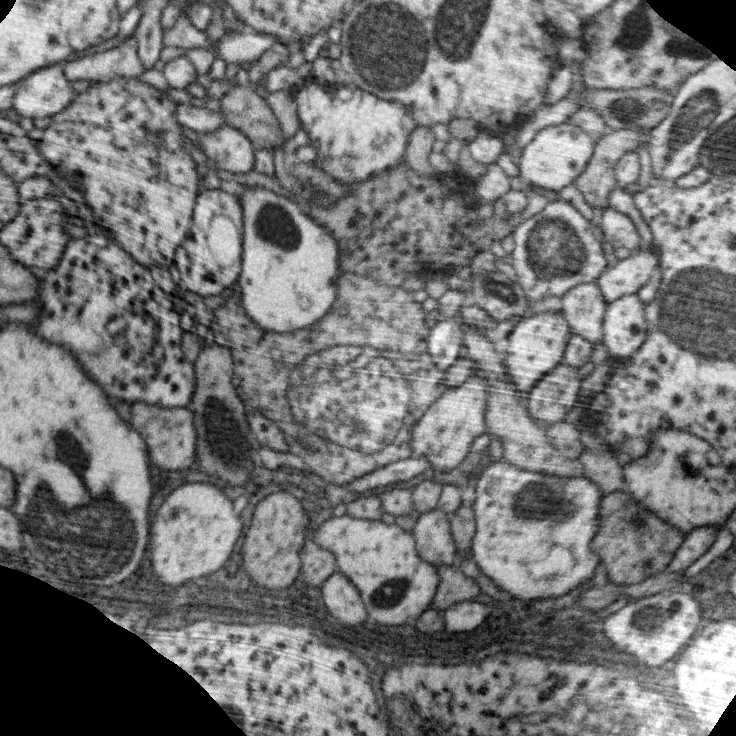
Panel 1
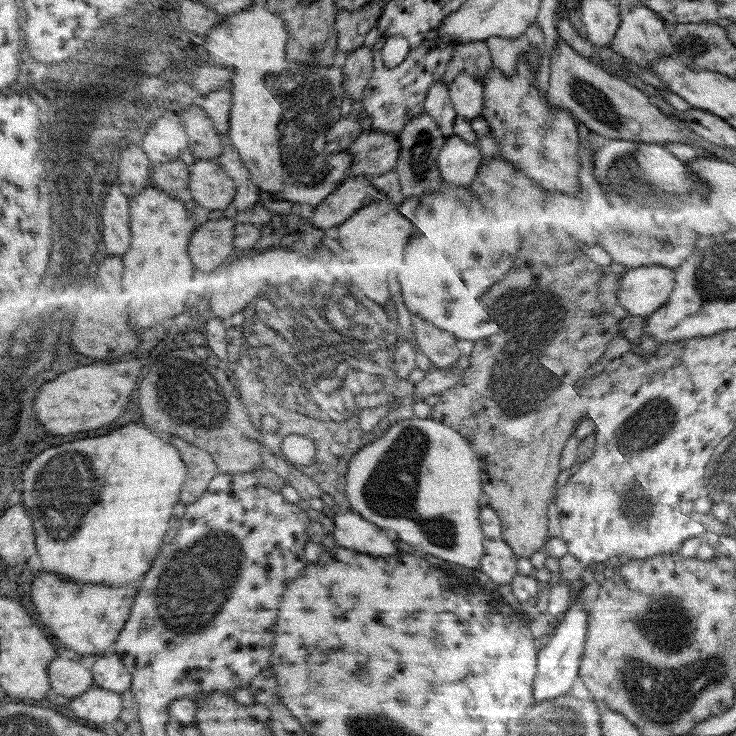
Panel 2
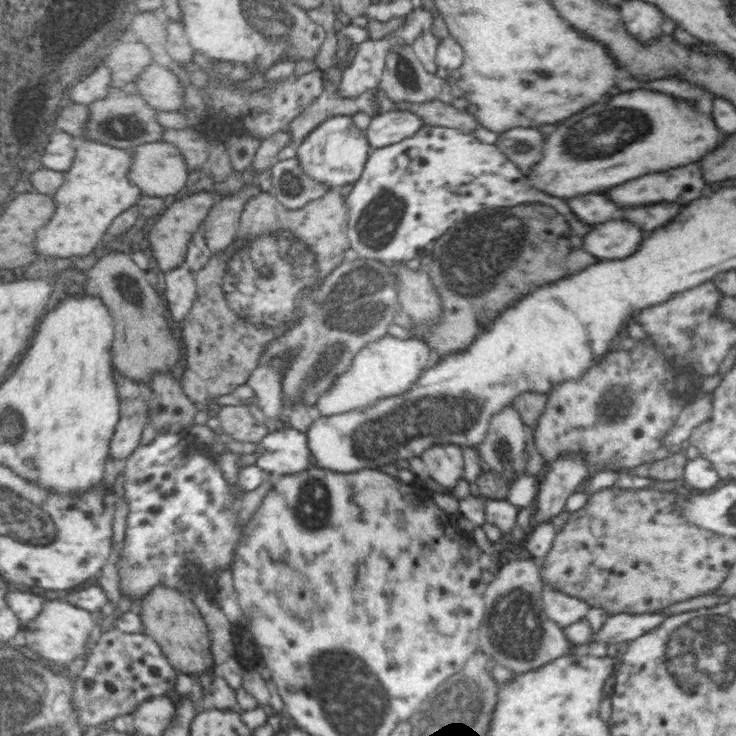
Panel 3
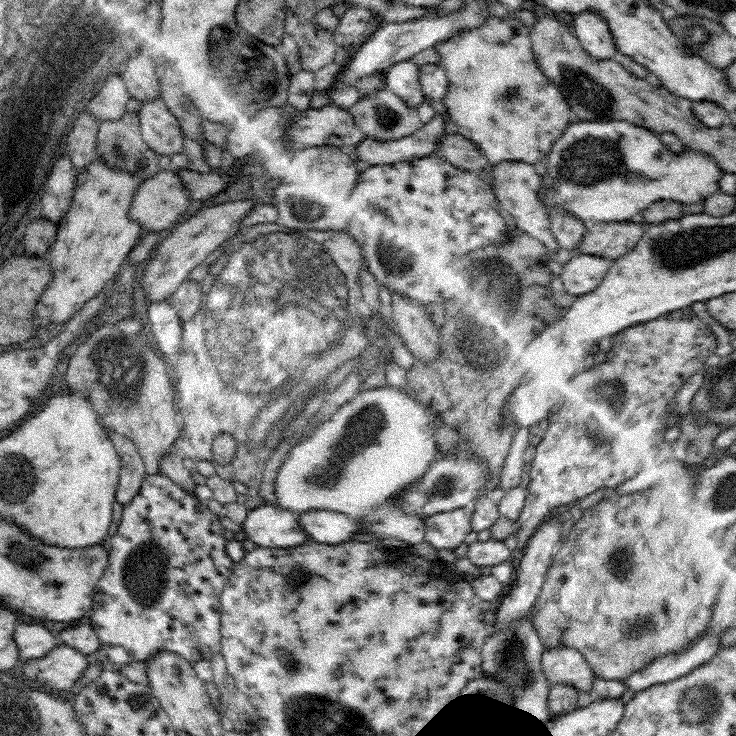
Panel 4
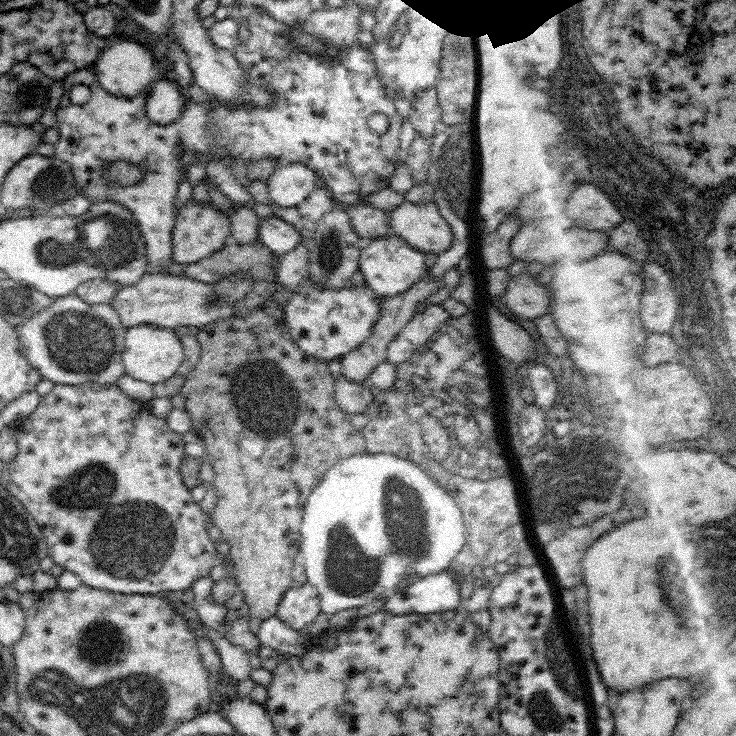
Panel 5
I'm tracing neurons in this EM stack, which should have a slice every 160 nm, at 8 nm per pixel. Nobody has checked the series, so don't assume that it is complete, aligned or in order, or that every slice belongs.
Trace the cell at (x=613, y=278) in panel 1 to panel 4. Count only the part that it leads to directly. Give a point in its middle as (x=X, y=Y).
(x=371, y=152)

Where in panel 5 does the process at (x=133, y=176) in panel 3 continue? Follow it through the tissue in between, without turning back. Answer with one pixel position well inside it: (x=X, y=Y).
(x=526, y=301)

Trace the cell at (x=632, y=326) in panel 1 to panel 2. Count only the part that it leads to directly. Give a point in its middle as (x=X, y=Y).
(x=467, y=95)

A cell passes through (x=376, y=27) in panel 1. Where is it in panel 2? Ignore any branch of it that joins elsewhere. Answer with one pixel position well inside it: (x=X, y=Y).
(x=649, y=424)

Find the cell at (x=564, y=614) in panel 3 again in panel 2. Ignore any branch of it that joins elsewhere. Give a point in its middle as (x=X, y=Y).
(x=619, y=733)

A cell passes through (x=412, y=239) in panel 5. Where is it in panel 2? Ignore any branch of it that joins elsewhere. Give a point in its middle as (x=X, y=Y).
(x=352, y=193)

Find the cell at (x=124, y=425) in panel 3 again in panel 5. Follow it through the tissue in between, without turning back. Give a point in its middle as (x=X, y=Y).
(x=564, y=553)

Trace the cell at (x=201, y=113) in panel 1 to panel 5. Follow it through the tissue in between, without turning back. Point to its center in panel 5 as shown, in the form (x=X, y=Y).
(x=272, y=634)

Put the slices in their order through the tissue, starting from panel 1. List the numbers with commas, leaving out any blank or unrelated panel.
1, 5, 2, 4, 3

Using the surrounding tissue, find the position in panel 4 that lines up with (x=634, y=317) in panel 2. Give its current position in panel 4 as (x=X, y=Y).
(x=574, y=301)

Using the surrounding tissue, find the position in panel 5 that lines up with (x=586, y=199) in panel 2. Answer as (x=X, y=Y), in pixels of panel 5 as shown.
(x=178, y=259)

